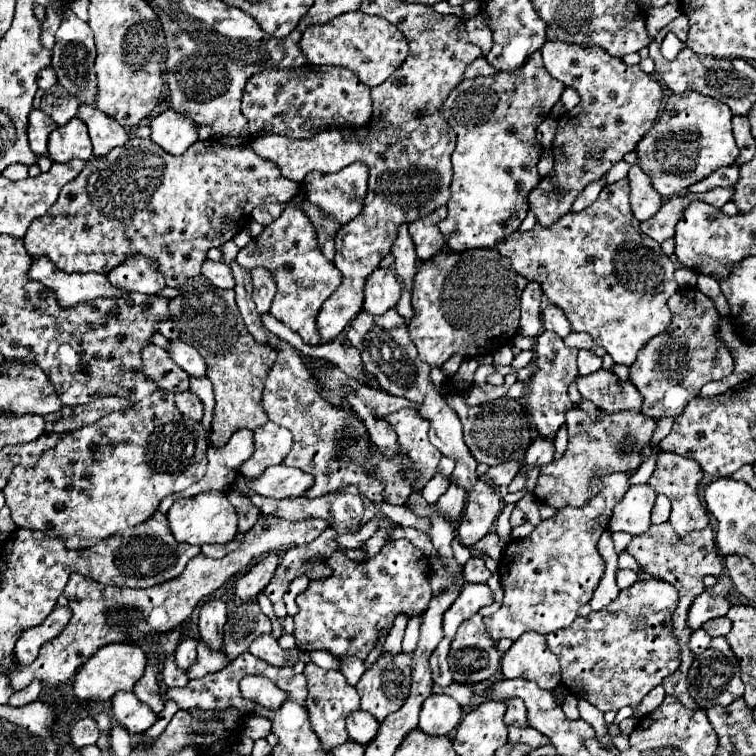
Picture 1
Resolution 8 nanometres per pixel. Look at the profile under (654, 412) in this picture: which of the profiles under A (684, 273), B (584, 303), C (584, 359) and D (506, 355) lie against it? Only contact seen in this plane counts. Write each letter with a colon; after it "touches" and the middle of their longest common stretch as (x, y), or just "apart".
A: touches (687, 287)
B: touches (670, 309)
C: apart
D: apart

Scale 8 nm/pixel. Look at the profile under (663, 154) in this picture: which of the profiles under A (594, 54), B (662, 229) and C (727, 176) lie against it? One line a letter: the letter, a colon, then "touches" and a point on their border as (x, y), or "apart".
A: touches (652, 127)
B: touches (676, 195)
C: touches (711, 174)

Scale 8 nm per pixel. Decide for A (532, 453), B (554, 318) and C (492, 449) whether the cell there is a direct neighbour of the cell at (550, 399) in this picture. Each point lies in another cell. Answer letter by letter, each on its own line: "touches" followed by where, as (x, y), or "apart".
A: touches (543, 438)
B: touches (554, 332)
C: touches (524, 409)

